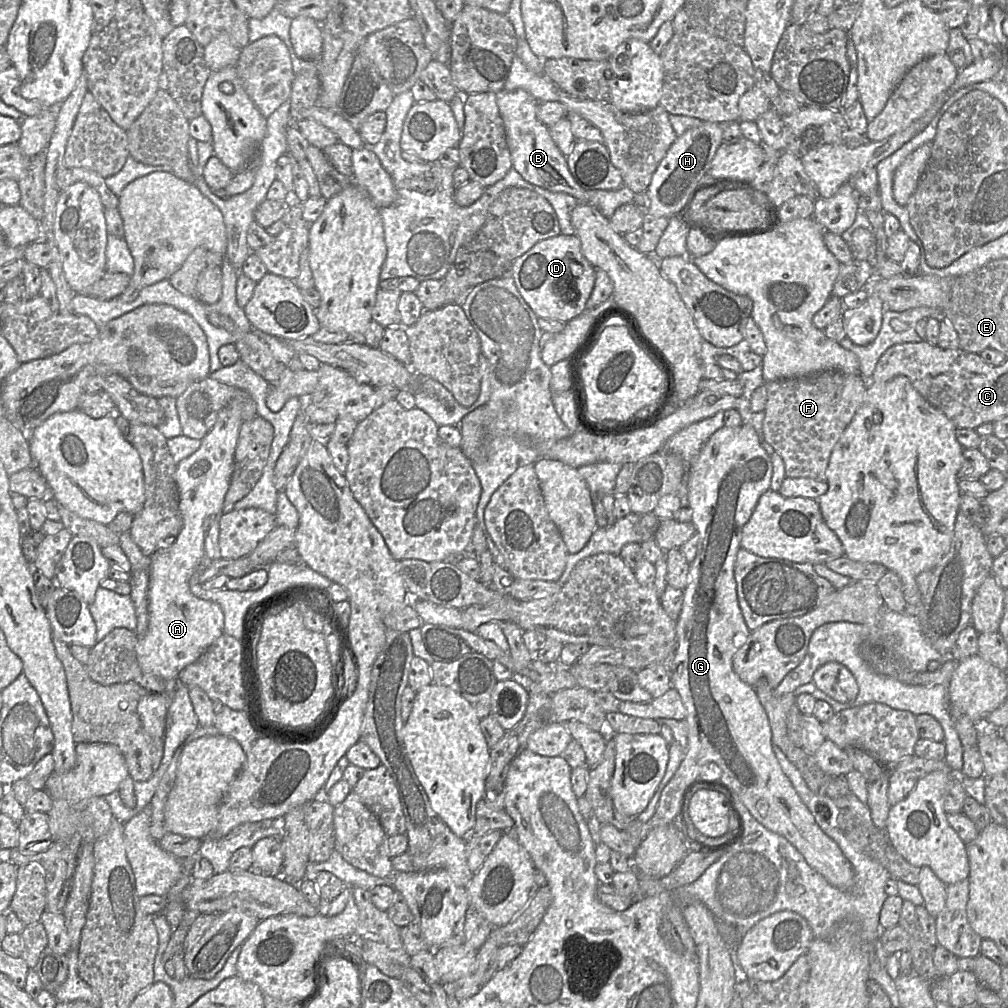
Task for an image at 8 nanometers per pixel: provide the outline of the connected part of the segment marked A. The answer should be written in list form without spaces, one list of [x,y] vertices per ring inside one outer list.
[[[232,400],[220,411],[214,426],[201,439],[199,449],[179,462],[176,481],[183,526],[175,538],[169,538],[150,557],[149,621],[145,635],[138,638],[136,655],[143,672],[168,682],[168,693],[147,691],[138,703],[141,725],[155,739],[164,740],[167,713],[179,673],[195,662],[224,633],[224,613],[221,606],[193,595],[190,579],[205,558],[204,522],[207,518],[220,517],[222,514],[224,498],[233,473],[239,430],[243,423],[241,411],[242,400]]]

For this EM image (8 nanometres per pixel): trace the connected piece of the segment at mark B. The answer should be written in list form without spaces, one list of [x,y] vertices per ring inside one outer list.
[[[505,89],[497,93],[497,105],[502,117],[513,168],[529,183],[552,192],[562,192],[576,198],[580,203],[589,204],[587,191],[572,176],[566,156],[551,137],[549,127],[536,114],[537,100],[527,91]]]

